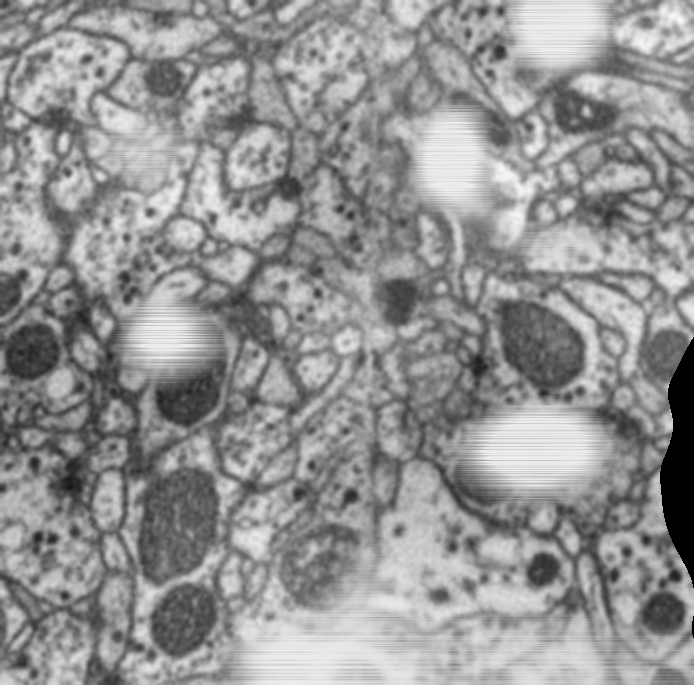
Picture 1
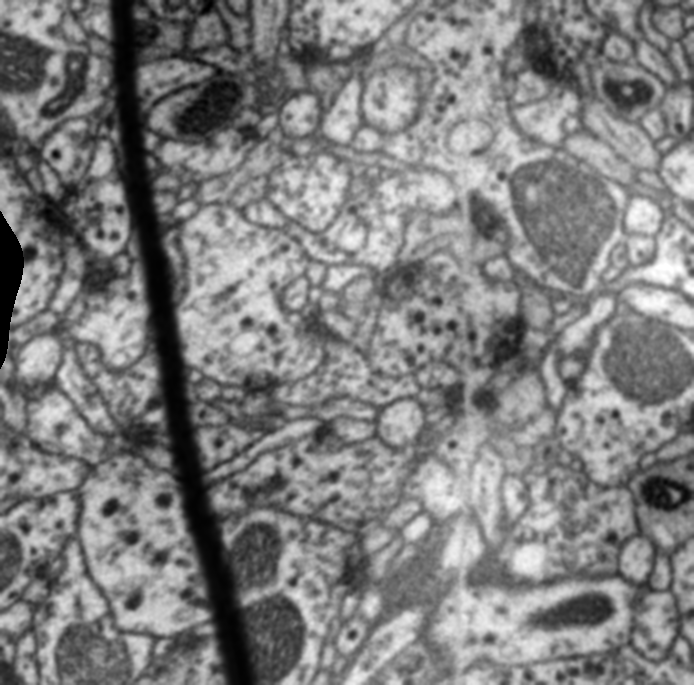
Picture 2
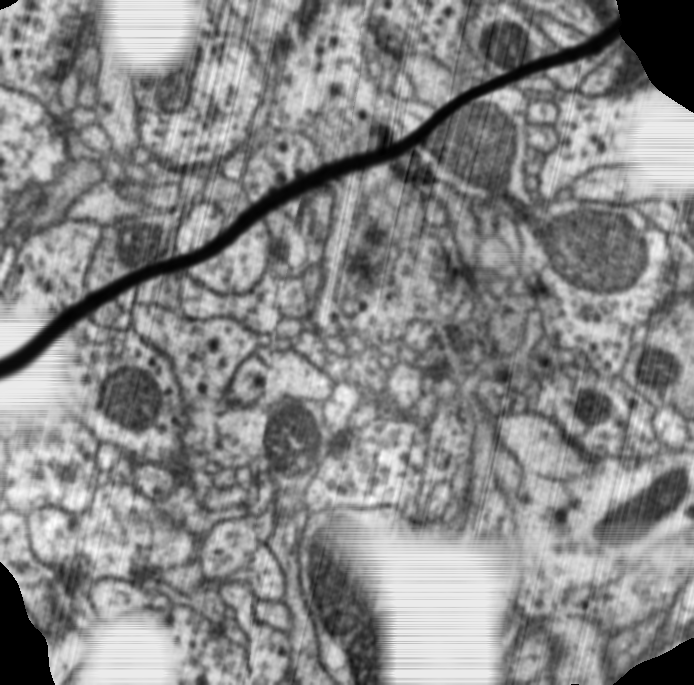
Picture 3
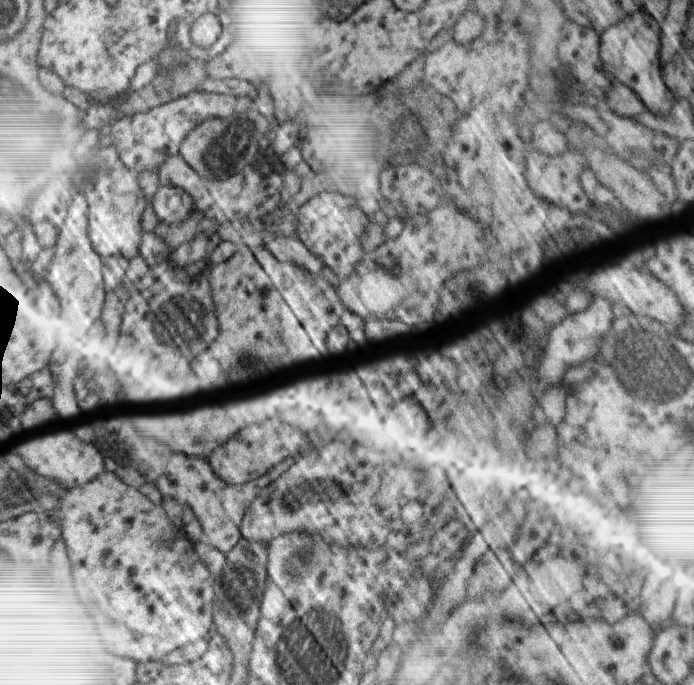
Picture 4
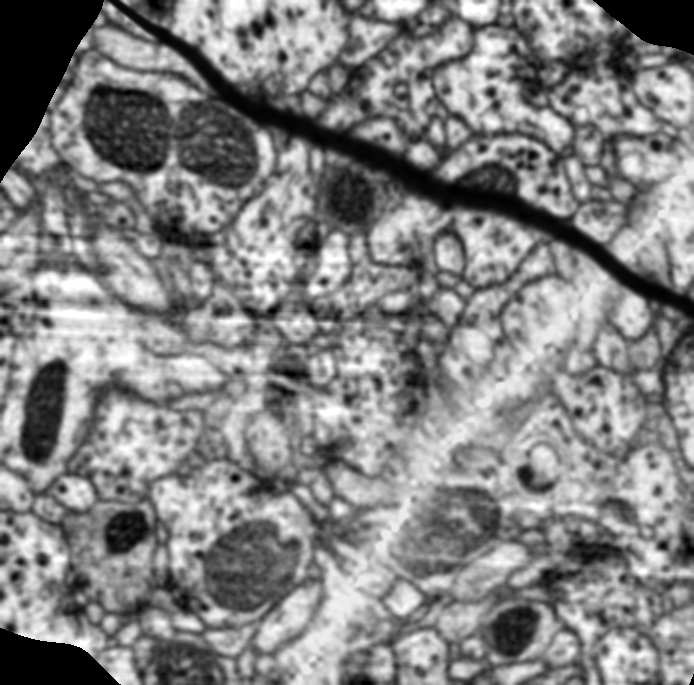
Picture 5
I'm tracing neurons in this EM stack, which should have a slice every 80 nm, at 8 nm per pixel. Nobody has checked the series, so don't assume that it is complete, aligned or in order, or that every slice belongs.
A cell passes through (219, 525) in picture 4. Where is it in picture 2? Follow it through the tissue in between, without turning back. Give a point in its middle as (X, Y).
(137, 395)

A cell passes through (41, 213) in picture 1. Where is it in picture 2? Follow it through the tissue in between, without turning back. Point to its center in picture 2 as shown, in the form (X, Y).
(113, 312)

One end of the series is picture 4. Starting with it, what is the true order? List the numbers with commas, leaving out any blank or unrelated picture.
4, 2, 5, 3, 1

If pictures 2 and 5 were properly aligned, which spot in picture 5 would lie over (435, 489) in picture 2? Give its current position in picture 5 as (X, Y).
(214, 325)

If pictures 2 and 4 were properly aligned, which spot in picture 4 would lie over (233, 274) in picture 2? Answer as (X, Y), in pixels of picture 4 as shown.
(269, 320)

